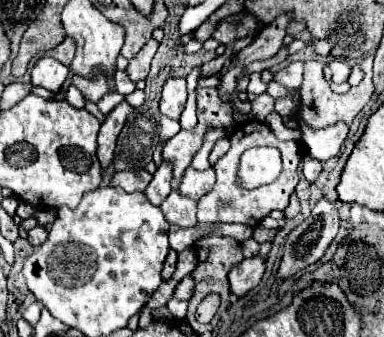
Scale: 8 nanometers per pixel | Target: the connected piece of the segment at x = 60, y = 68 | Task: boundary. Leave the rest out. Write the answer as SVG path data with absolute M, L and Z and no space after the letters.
M41 57L31 71L31 77L33 77L31 83L47 89L51 93L57 93L61 89L61 85L65 83L67 75L69 75L69 69L63 63L55 61L51 57Z

